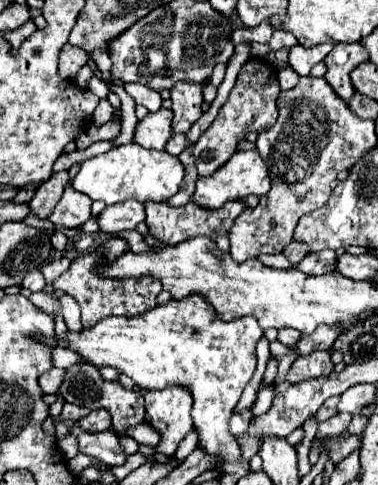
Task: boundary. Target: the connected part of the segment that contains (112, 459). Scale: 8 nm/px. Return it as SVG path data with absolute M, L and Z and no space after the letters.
M75 423L71 433L77 437L79 443L79 451L91 457L101 459L105 465L115 467L115 465L123 465L127 461L127 455L123 453L119 439L113 431L99 431L99 433L87 433L83 429L79 429L79 425Z

